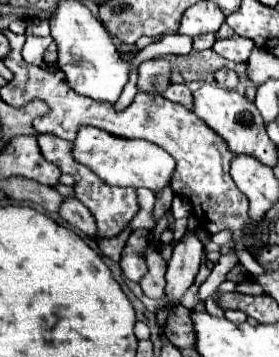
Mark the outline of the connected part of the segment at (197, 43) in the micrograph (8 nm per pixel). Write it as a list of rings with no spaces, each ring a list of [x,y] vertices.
[[[206,33],[206,35],[198,35],[192,39],[192,49],[196,51],[204,51],[204,49],[210,49],[214,45],[214,33]]]

